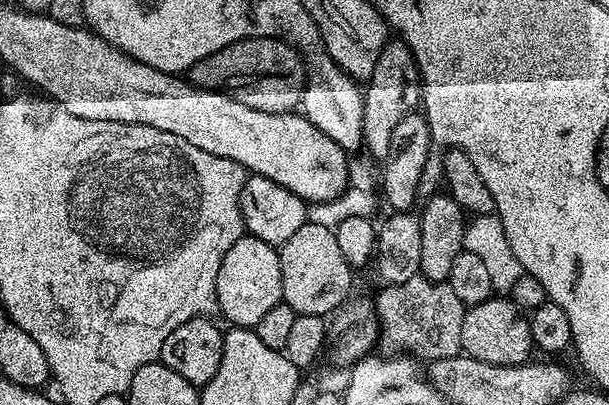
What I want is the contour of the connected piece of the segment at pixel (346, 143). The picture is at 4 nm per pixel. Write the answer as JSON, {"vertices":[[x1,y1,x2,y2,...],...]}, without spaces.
{"vertices":[[293,39,291,47,298,49,306,64,306,90,302,93,301,114,320,133,332,137,343,151,353,153,363,146,362,126,364,125,364,91,355,80,335,65,334,58,326,52,325,43,320,39]]}

